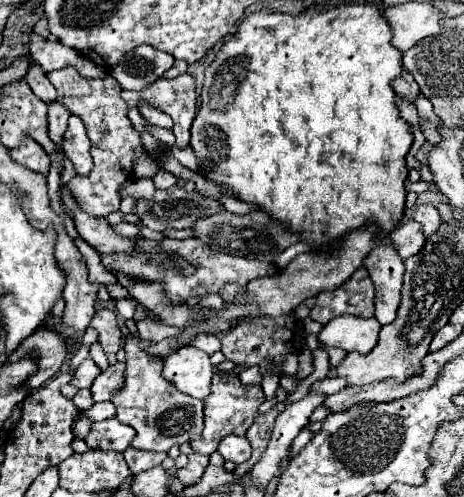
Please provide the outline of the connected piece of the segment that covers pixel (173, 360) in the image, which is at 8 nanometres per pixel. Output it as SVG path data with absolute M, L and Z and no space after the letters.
M182 346L166 358L162 374L178 386L178 390L202 400L210 394L214 372L216 370L206 352L192 346Z

